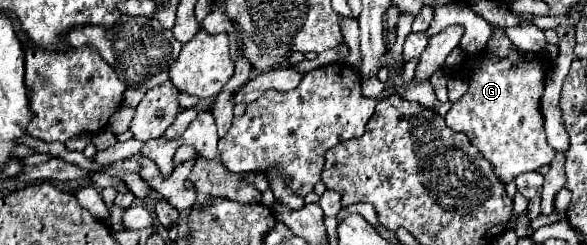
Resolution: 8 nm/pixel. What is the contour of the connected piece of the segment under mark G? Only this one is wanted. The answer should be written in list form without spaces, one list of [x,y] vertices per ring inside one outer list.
[[[513,47],[507,57],[497,57],[483,51],[477,55],[477,69],[469,73],[469,91],[445,115],[447,125],[453,131],[465,133],[485,159],[493,163],[503,183],[515,181],[525,171],[549,165],[555,155],[555,149],[545,139],[541,115],[541,95],[549,69],[551,63],[541,53],[527,53]]]

